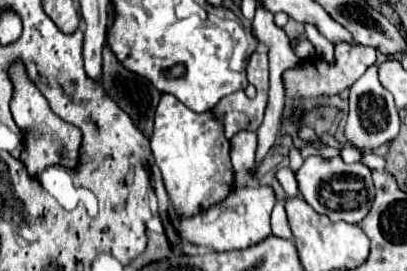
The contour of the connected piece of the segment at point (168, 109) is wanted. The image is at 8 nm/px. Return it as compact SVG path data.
M160 92L150 142L154 166L160 168L174 212L180 218L192 218L194 214L220 204L232 192L234 172L232 164L228 164L228 138L224 136L224 126L214 110L198 114L184 106L176 96Z

